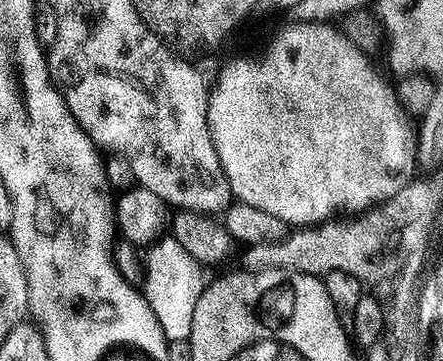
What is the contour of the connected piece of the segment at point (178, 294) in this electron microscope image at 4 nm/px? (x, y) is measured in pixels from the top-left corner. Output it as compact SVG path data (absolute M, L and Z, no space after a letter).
M170 236L160 238L146 251L145 265L147 275L141 293L147 299L149 308L153 310L153 316L157 316L157 324L161 324L167 341L190 339L193 311L197 309L197 300L201 300L205 285L204 267Z

